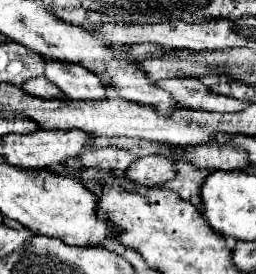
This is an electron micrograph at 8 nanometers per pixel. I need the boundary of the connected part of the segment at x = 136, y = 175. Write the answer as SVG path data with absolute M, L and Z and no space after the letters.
M148 155L140 157L136 163L132 163L126 169L128 179L134 183L154 187L154 185L164 185L176 177L176 159L174 157L164 157L164 155Z

